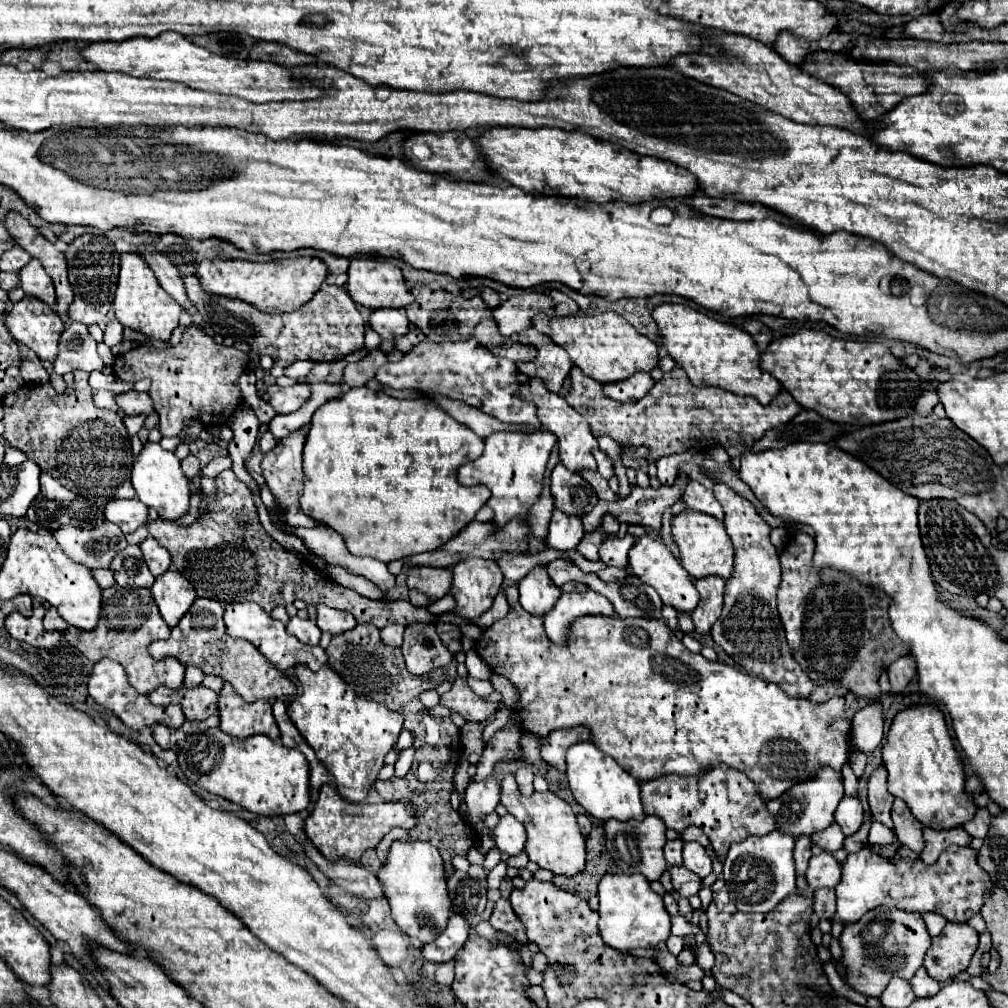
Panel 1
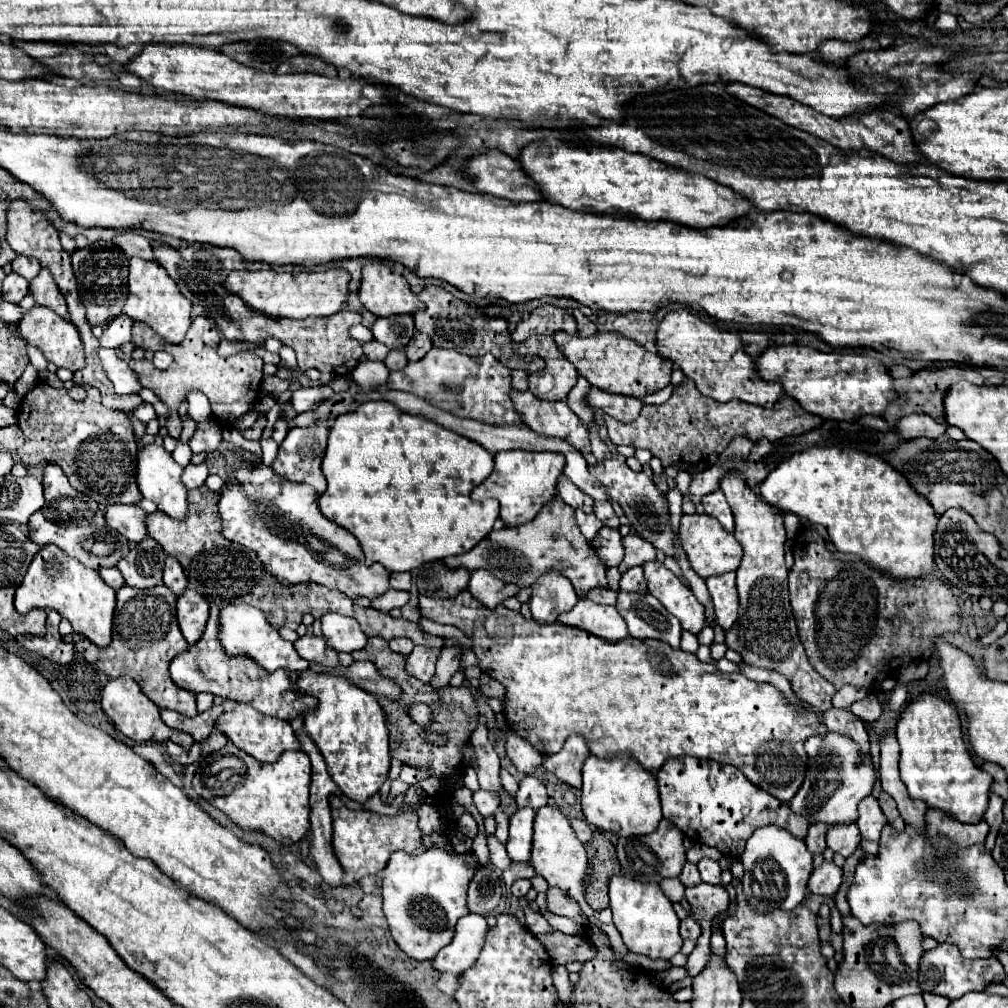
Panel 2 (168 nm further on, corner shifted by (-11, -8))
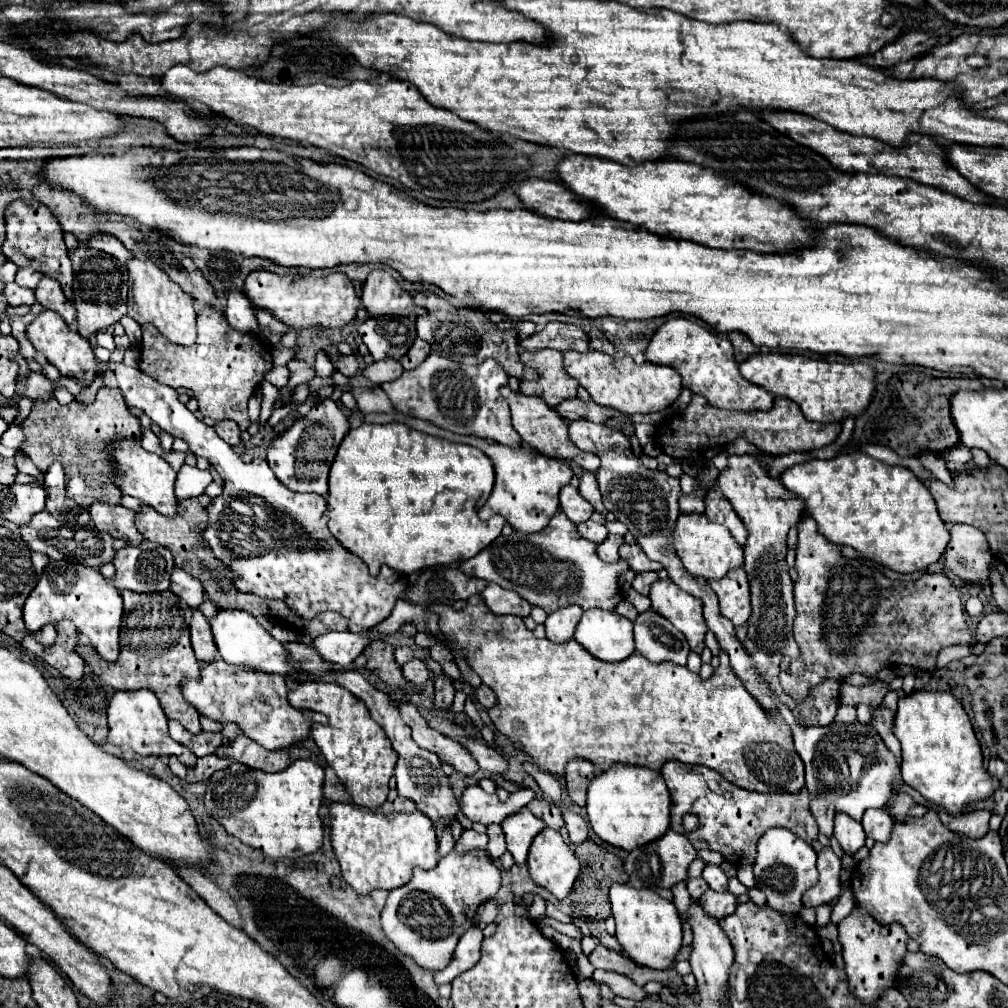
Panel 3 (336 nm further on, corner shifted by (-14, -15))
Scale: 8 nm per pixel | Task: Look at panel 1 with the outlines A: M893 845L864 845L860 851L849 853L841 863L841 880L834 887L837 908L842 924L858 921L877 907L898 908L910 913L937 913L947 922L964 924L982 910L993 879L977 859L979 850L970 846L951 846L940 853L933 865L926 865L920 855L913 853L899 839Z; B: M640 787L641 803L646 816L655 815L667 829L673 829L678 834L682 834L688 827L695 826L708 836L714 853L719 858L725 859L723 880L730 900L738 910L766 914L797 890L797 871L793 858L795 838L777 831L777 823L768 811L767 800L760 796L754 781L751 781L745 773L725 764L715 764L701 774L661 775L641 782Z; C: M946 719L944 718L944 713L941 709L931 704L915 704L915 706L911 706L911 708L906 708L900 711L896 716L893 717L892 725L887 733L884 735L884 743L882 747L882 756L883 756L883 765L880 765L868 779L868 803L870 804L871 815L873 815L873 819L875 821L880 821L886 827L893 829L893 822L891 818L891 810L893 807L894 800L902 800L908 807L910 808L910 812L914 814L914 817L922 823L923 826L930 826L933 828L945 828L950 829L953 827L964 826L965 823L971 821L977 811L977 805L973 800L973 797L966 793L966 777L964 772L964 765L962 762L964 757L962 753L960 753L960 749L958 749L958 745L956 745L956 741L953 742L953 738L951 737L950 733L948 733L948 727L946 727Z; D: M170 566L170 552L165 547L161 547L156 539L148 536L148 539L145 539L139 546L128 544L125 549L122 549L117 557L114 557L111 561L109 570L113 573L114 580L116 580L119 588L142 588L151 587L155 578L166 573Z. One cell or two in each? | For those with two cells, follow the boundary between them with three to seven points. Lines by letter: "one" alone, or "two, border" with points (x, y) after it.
A: one
B: two, border (776, 830), (771, 830), (766, 834), (748, 835), (735, 842), (725, 854), (725, 858)
C: two, border (882, 766), (887, 774), (886, 788), (895, 799)
D: two, border (139, 546), (147, 568), (154, 578)

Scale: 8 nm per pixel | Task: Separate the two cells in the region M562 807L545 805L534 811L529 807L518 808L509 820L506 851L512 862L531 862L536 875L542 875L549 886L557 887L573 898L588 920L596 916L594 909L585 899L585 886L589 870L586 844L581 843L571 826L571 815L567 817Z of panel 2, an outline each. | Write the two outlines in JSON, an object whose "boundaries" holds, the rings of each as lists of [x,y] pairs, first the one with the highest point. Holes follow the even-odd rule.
{"boundaries":[[[[545,805],[536,812],[530,862],[536,875],[542,875],[549,886],[559,888],[560,891],[573,898],[589,920],[597,913],[585,899],[585,886],[590,866],[586,844],[577,839],[573,826],[571,826],[571,815],[567,817],[561,810],[561,806]]],[[[529,807],[518,808],[509,820],[506,851],[512,862],[530,862],[533,847],[536,811]]]]}

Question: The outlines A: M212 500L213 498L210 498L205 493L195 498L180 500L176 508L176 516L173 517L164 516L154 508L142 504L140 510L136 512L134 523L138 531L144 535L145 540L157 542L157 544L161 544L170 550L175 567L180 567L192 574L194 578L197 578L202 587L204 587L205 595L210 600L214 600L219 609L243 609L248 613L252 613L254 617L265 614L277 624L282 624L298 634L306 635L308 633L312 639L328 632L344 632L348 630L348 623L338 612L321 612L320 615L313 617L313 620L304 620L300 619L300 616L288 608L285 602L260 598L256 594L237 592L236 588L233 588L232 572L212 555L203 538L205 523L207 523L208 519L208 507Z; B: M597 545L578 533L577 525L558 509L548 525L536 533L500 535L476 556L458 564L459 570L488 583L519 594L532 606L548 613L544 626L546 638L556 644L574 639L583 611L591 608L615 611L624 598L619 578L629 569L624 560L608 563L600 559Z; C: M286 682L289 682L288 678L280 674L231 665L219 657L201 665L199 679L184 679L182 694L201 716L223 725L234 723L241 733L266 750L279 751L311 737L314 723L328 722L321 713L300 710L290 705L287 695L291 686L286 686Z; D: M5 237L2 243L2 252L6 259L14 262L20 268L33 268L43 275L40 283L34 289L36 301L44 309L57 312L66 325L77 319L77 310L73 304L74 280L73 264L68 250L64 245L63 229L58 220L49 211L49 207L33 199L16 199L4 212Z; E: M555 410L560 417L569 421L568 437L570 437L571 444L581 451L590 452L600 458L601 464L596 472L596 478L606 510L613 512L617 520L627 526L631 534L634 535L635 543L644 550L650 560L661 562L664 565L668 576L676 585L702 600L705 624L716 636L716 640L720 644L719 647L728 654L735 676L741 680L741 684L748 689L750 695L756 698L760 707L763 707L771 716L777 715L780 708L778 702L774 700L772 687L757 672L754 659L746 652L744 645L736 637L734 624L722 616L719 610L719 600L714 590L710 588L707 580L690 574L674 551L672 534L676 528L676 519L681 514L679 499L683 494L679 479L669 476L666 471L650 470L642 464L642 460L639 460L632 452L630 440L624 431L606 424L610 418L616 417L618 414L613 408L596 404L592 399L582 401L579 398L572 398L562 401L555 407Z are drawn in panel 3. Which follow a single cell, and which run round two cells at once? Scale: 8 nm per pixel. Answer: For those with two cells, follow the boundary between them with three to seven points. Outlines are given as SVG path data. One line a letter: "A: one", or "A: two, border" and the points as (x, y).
A: one
B: two, border (582, 611), (576, 604), (572, 604), (559, 607), (548, 615)
C: one
D: two, border (43, 276), (53, 277), (60, 284), (63, 293), (71, 300)
E: two, border (569, 422), (576, 419), (588, 419), (605, 424)

